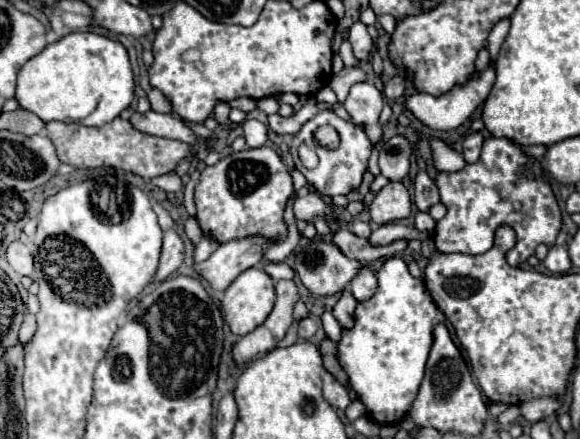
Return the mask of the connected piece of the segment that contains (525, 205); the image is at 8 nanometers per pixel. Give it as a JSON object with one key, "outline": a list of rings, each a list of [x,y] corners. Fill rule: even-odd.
{"outline":[[[489,136],[483,142],[481,158],[473,164],[465,164],[463,170],[457,172],[439,172],[435,180],[439,188],[441,202],[447,208],[445,218],[441,218],[433,228],[433,242],[439,252],[461,252],[461,254],[483,254],[491,248],[495,228],[501,224],[509,224],[517,234],[517,244],[513,250],[507,252],[507,262],[511,266],[519,266],[525,262],[539,244],[553,246],[555,238],[561,230],[561,210],[555,200],[555,194],[545,180],[545,170],[539,160],[523,156],[523,150],[509,138],[495,138]]]}

